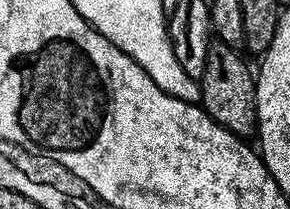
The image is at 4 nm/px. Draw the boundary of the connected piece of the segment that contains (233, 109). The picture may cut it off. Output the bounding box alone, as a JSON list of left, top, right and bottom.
[198,38,257,137]

